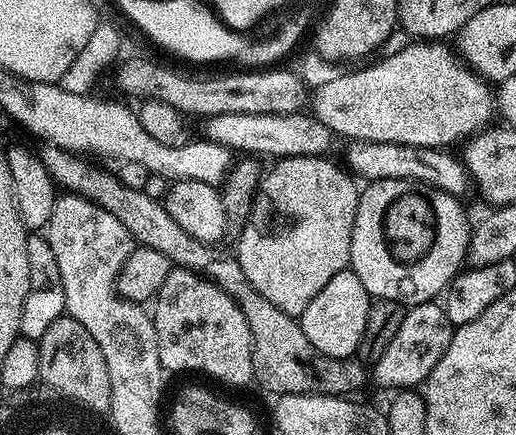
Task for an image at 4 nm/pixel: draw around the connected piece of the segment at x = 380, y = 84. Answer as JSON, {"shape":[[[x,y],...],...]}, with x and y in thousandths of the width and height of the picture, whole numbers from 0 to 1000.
{"shape":[[[797,94],[791,103],[791,113],[775,113],[775,122],[766,122],[762,131],[744,131],[742,136],[727,133],[723,140],[725,145],[711,143],[707,149],[711,154],[702,154],[696,159],[696,163],[676,163],[672,161],[665,172],[655,177],[651,186],[636,186],[636,195],[628,195],[626,200],[614,202],[607,211],[605,218],[605,246],[609,237],[609,248],[605,248],[607,262],[628,285],[636,287],[636,297],[643,297],[647,301],[649,313],[661,315],[663,310],[667,317],[671,317],[671,324],[692,324],[698,329],[766,329],[767,333],[791,333],[793,338],[845,338],[851,343],[872,343],[878,340],[878,329],[888,329],[893,324],[893,320],[899,320],[897,324],[909,322],[913,315],[919,315],[928,308],[936,297],[948,294],[952,290],[950,271],[955,269],[955,264],[961,264],[961,218],[959,211],[953,207],[952,193],[944,189],[944,184],[936,182],[932,172],[926,170],[924,163],[919,161],[917,154],[911,152],[909,145],[903,143],[903,138],[895,131],[893,124],[878,106],[870,108],[870,97],[864,94]]]}

